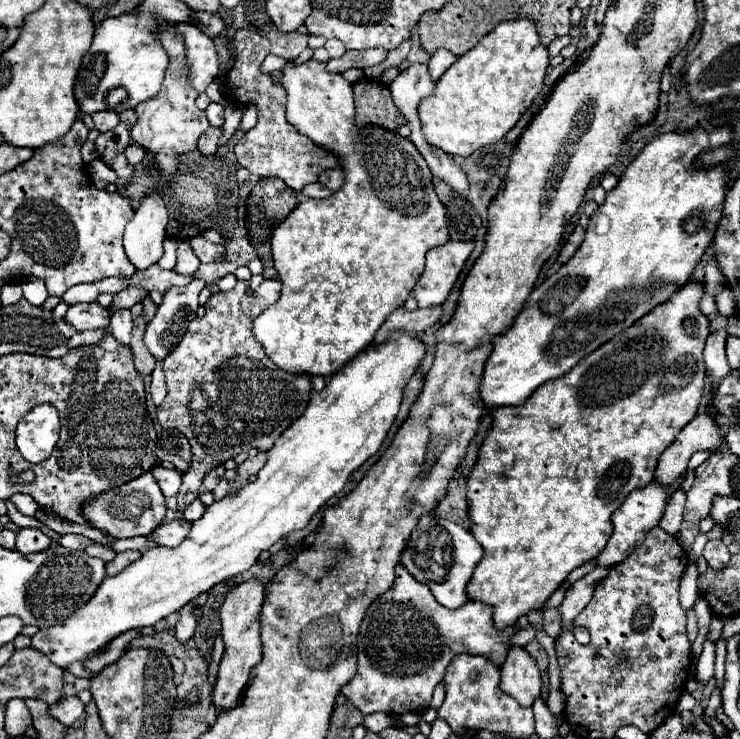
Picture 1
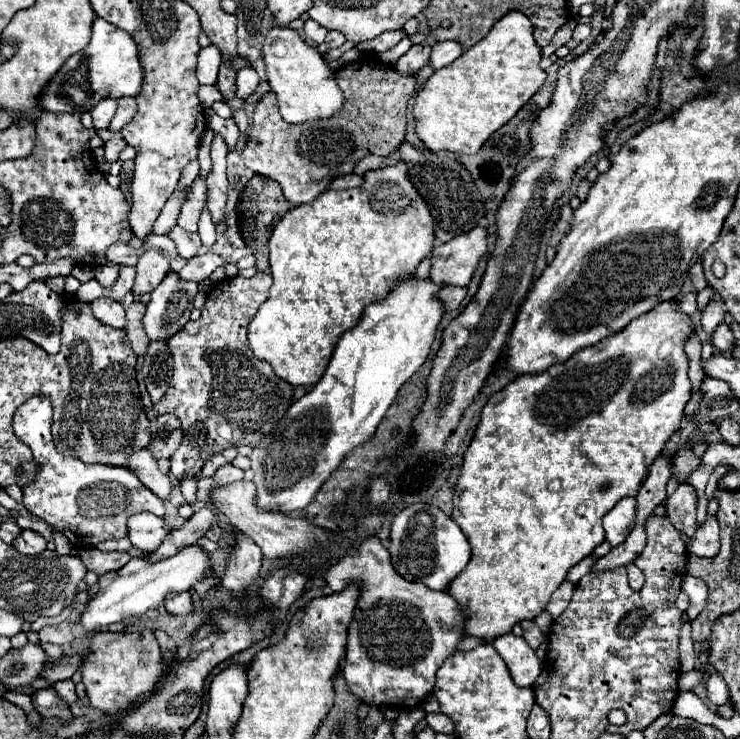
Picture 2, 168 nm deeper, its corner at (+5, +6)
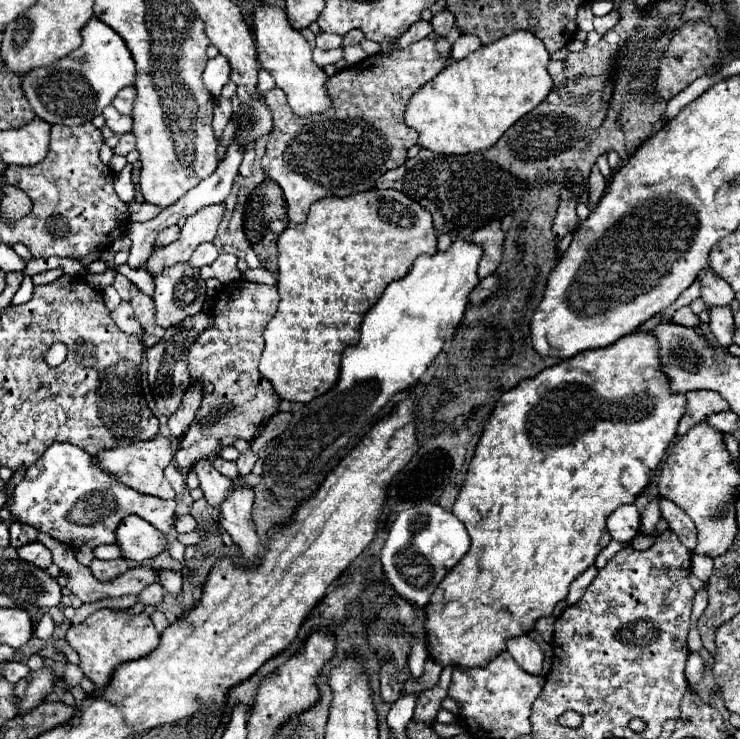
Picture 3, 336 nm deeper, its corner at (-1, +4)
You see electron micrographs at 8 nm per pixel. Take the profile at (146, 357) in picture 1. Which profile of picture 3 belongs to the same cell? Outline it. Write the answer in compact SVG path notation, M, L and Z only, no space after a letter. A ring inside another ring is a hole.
M132 286L132 300L130 300L132 308L134 308L134 314L138 316L138 322L142 324L144 328L144 334L148 336L164 336L164 328L156 326L154 322L154 300L146 294L142 294L136 286Z

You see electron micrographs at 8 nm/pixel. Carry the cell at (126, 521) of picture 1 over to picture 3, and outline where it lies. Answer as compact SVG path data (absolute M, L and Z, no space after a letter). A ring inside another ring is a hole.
M52 444L40 460L26 470L24 480L14 488L14 504L10 512L22 522L36 526L72 548L84 544L96 548L100 544L114 544L120 520L130 514L148 520L160 532L168 534L176 518L174 508L174 500L148 496L120 484L82 448L72 444Z

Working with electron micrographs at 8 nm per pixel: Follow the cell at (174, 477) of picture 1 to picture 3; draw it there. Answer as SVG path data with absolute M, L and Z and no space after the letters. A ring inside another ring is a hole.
M158 434L154 440L146 440L146 442L134 442L130 446L120 446L120 448L112 448L106 452L100 452L96 456L98 466L106 472L110 472L112 476L116 476L122 484L150 494L150 496L158 496L158 498L176 498L176 492L172 490L172 486L168 484L166 476L164 476L164 468L172 462L174 452L172 452L172 444L166 436Z

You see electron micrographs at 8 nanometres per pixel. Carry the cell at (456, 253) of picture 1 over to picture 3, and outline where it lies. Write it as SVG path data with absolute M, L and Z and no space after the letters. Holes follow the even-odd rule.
M494 220L492 224L476 230L472 236L472 242L482 246L484 250L478 264L478 276L486 278L494 274L494 270L498 268L502 260L502 244L504 244L504 232L500 230L500 222Z

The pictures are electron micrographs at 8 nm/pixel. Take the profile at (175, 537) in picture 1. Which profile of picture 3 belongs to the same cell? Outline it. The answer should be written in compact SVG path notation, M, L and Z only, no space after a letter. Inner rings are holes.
M126 516L120 526L118 526L118 540L124 558L144 562L154 556L158 556L162 550L166 550L166 536L158 530L152 528L144 518L140 516Z

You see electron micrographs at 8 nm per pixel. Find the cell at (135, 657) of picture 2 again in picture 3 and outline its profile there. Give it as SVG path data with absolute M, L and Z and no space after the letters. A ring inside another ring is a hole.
M102 608L88 616L82 624L72 624L66 640L78 652L84 676L88 676L102 690L110 684L112 674L120 664L140 660L142 656L148 656L152 650L156 650L160 644L160 634L156 632L152 620L146 614L130 616Z

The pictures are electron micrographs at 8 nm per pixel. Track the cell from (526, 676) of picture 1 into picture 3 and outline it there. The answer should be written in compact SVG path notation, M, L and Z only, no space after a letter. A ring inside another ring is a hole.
M518 636L506 640L506 650L518 662L518 666L528 674L536 674L536 676L542 674L544 654L542 648L530 636Z

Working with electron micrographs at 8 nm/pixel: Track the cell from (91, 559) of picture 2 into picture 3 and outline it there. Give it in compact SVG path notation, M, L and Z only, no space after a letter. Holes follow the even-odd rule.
M94 558L88 568L90 568L92 576L96 576L96 580L108 582L108 580L114 580L116 576L124 574L128 570L128 562L124 558L120 558L120 560L98 560L98 558Z

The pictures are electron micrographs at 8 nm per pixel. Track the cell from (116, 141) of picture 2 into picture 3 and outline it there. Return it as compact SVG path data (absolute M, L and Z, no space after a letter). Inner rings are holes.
M124 134L118 142L118 146L114 148L114 154L120 154L120 156L126 156L130 150L136 148L136 138L132 134Z

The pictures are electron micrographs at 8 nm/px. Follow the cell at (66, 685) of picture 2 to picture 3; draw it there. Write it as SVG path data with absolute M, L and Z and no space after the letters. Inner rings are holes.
M68 664L66 672L64 672L64 676L62 676L62 680L66 682L66 686L68 686L68 688L74 688L74 686L78 686L82 678L84 678L82 670L80 670L78 666L74 666L74 664Z

